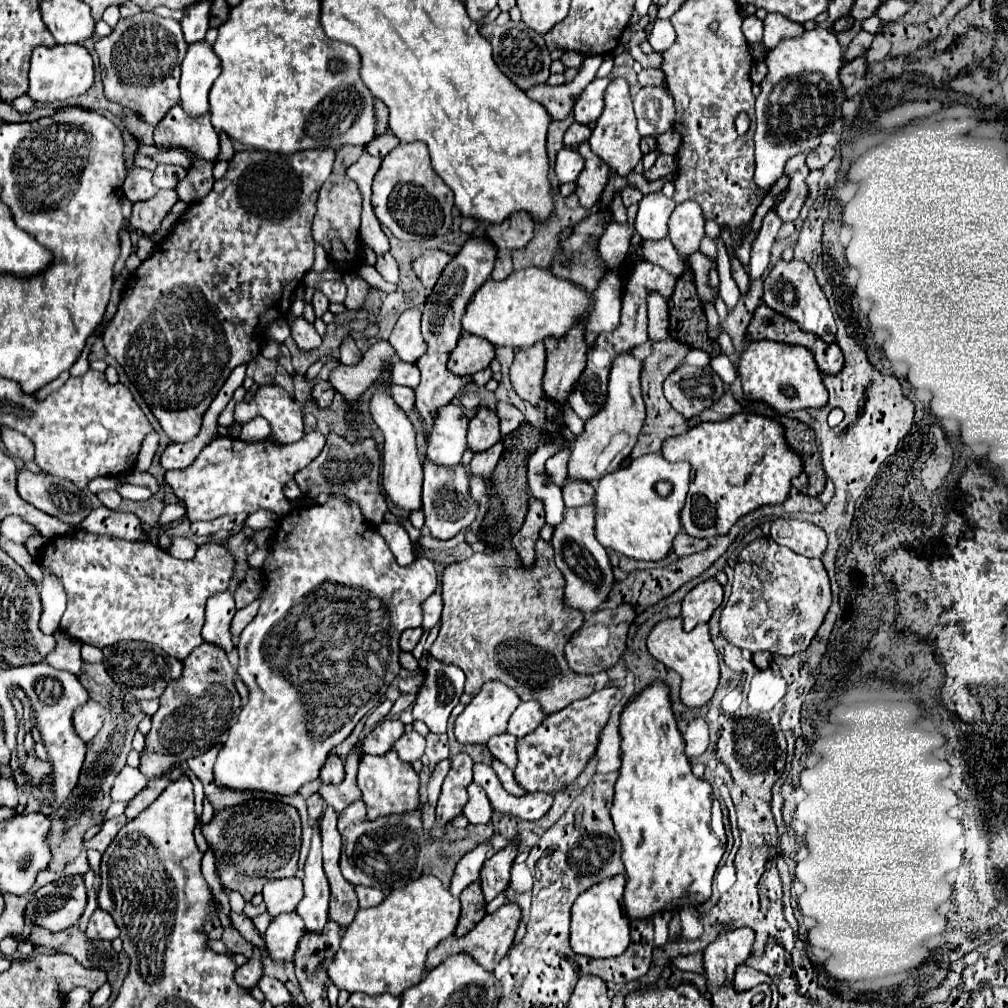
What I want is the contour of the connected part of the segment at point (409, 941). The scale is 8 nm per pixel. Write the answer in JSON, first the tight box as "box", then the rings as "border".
{"box":[327,876,459,996],"border":[[[421,876],[419,880],[411,880],[411,884],[393,890],[383,900],[383,904],[357,912],[355,920],[345,928],[345,934],[341,938],[341,948],[337,950],[331,966],[327,968],[327,974],[339,990],[363,992],[369,996],[379,996],[383,992],[401,996],[403,990],[421,982],[421,978],[425,976],[427,952],[455,932],[457,920],[459,920],[459,898],[455,898],[441,884],[439,878]]]}

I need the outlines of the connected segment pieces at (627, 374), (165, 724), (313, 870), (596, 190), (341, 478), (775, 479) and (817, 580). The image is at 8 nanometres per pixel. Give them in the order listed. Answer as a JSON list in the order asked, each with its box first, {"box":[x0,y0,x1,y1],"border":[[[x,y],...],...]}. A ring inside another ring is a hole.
[{"box":[569,350,645,482],"border":[[[631,350],[615,356],[613,368],[609,374],[609,390],[603,408],[585,422],[585,430],[575,440],[575,448],[569,460],[569,476],[581,478],[587,482],[595,482],[605,474],[619,468],[619,464],[631,454],[633,446],[637,444],[639,432],[645,420],[645,404],[641,394],[641,370],[643,360],[633,356]]]},{"box":[139,642,241,778],"border":[[[203,642],[187,656],[187,660],[183,660],[183,672],[179,680],[167,684],[159,698],[159,710],[153,714],[153,726],[145,736],[139,770],[143,770],[147,778],[165,776],[169,768],[173,768],[173,760],[175,764],[185,764],[189,758],[201,756],[221,742],[233,714],[237,714],[241,706],[233,676],[235,670],[229,664],[227,654],[215,644]]]},{"box":[297,822,329,932],"border":[[[319,822],[313,826],[313,838],[311,838],[311,850],[305,860],[303,868],[303,886],[305,886],[305,896],[297,906],[297,914],[303,918],[307,930],[317,930],[321,932],[323,926],[327,924],[329,916],[329,884],[327,876],[323,872],[321,864],[321,836],[319,836]]]},{"box":[575,142,611,208],"border":[[[581,142],[577,150],[581,152],[581,156],[585,160],[585,168],[581,170],[581,174],[577,178],[575,194],[579,196],[581,206],[591,208],[593,204],[597,204],[597,200],[599,200],[605,184],[607,184],[611,168],[603,160],[599,160],[599,156],[595,156],[591,152],[587,142]]]},{"box":[295,432,389,526],"border":[[[335,432],[327,434],[327,444],[321,450],[321,454],[311,464],[307,464],[307,468],[295,474],[295,482],[299,484],[299,488],[309,488],[307,494],[311,498],[317,498],[319,494],[343,494],[349,500],[357,502],[365,518],[375,526],[385,522],[385,514],[389,510],[389,502],[379,488],[379,480],[381,480],[381,456],[377,450],[377,442],[373,438],[349,442],[347,438]]]},{"box":[661,412,803,538],"border":[[[739,412],[735,418],[721,422],[701,422],[689,428],[685,434],[667,438],[663,442],[661,454],[665,460],[689,460],[691,482],[687,492],[687,502],[681,512],[681,524],[689,536],[695,538],[715,538],[727,534],[731,526],[745,514],[753,512],[765,504],[783,504],[791,490],[791,480],[803,472],[803,462],[787,442],[783,440],[783,426],[767,416]]]},{"box":[721,536,829,656],"border":[[[769,536],[757,538],[737,558],[731,596],[721,610],[721,634],[749,652],[767,650],[777,656],[793,656],[809,646],[829,606],[829,576],[821,560],[799,556]]]}]

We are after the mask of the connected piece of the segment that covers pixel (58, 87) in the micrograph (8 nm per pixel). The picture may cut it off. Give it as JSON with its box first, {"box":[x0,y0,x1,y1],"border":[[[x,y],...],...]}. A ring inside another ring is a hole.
{"box":[27,44,93,102],"border":[[[57,44],[53,48],[49,46],[37,46],[33,50],[33,56],[31,56],[31,70],[29,70],[29,90],[27,90],[27,96],[35,102],[63,102],[67,98],[77,98],[81,96],[83,92],[87,92],[93,84],[93,60],[91,60],[91,54],[81,46],[81,44]]]}

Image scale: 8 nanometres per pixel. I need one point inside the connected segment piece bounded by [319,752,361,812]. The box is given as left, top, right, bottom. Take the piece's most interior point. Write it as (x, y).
(338, 795)

